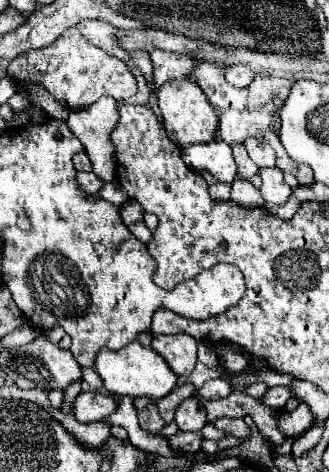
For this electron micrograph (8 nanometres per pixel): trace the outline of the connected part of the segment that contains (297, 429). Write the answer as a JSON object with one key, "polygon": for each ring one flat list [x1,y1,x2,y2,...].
{"polygon":[[301,403,295,411,287,413,287,411,281,411,281,415,277,417,277,427,281,427,281,433,291,439,291,437,297,437,301,433,305,433,309,427,311,427,311,421,313,421,313,415,311,411]]}

